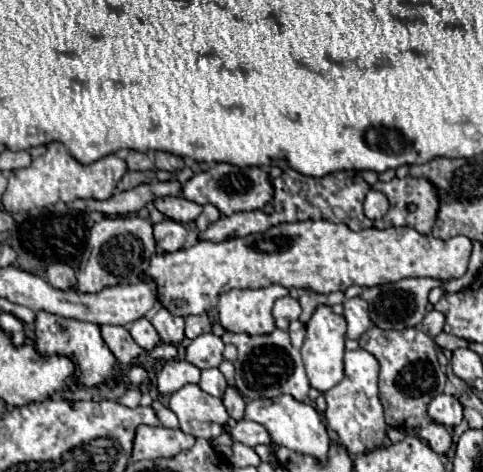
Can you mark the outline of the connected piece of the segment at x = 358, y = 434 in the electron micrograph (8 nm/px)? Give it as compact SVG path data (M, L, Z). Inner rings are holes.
M358 348L348 350L344 354L344 378L340 384L330 388L326 398L326 412L324 420L328 428L338 436L338 442L350 452L350 454L364 454L384 444L386 438L386 422L384 422L384 410L378 398L378 360Z

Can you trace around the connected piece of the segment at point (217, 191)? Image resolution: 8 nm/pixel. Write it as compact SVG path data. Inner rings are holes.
M214 164L210 170L204 170L200 174L194 174L184 186L182 194L186 200L198 202L198 204L214 204L224 216L230 216L232 212L238 210L262 210L270 200L272 200L272 182L268 172L260 168L238 168L234 164Z

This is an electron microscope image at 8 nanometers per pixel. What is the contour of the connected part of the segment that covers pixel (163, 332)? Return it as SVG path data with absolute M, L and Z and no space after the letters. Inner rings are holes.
M160 308L150 322L154 324L162 342L178 346L184 340L184 318L170 314L166 308Z

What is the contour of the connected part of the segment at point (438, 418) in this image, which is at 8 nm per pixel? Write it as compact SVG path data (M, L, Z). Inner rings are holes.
M440 394L440 396L432 398L432 402L428 406L428 414L434 422L440 422L448 428L454 428L462 422L462 404L456 396Z

